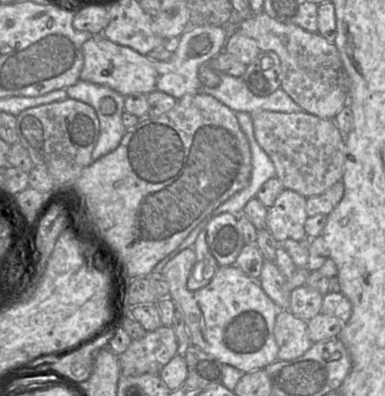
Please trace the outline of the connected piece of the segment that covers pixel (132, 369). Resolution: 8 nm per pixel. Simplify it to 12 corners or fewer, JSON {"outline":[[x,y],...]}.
{"outline":[[172,327],[132,339],[121,374],[157,374],[177,354]]}

